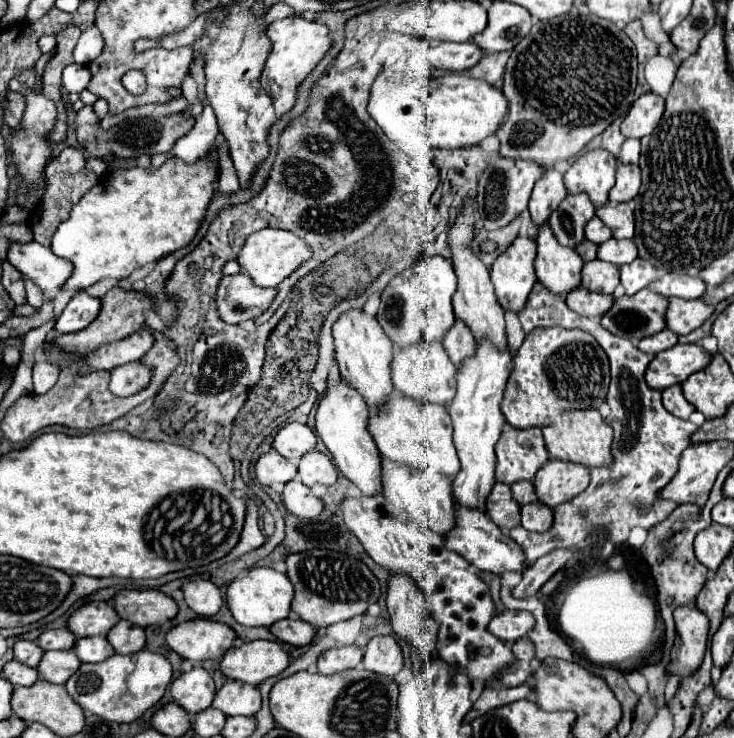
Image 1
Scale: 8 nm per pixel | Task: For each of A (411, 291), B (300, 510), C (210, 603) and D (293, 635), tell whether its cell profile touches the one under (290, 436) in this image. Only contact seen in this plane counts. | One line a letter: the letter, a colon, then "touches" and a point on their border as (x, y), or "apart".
A: apart
B: apart
C: apart
D: apart

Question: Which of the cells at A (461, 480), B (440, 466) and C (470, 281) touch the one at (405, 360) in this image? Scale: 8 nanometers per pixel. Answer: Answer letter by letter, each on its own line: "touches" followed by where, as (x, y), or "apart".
A: touches (456, 384)
B: touches (414, 400)
C: apart

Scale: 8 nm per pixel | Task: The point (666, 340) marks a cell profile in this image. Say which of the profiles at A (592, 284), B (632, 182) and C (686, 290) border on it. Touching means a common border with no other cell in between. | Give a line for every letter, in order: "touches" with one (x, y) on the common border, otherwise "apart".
A: apart
B: apart
C: apart

